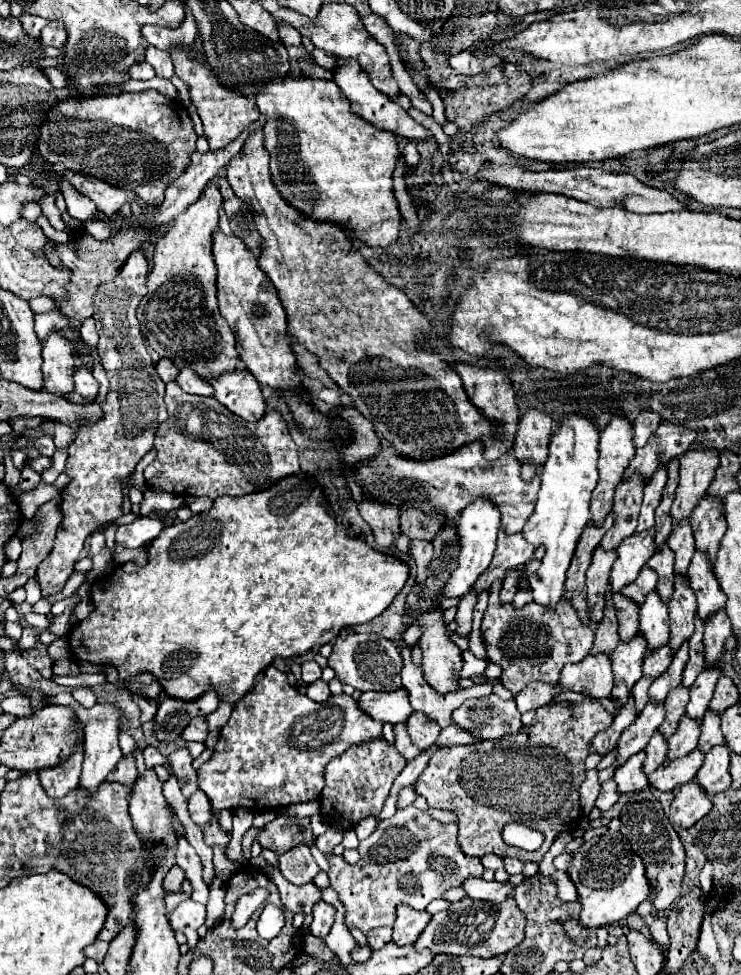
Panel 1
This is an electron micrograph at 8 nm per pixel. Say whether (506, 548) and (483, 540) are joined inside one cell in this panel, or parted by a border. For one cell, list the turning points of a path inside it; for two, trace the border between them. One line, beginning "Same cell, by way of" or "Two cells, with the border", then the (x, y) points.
Two cells, with the border (472, 591), (472, 587), (477, 583), (479, 576), (491, 564), (500, 528)

